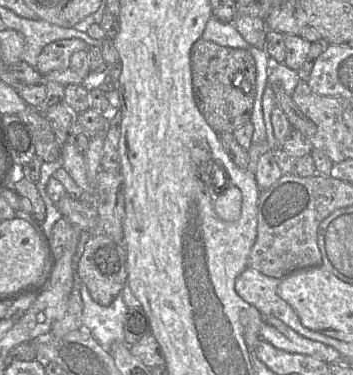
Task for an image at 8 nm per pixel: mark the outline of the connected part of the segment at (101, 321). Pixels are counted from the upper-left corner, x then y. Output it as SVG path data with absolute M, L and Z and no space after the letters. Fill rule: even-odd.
M82 282L80 295L83 302L82 327L110 353L113 343L125 342L124 322L129 307L123 301L122 291L108 306L96 303Z

